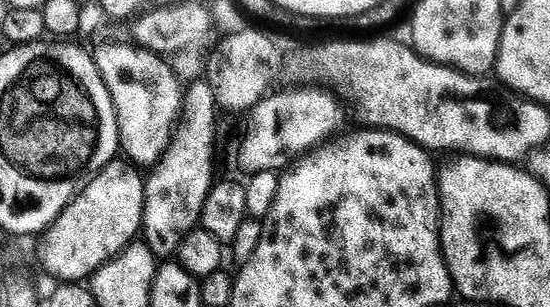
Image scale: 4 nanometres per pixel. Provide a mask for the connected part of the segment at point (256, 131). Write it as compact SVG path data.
M308 88L312 89L280 93L277 97L265 96L251 109L249 117L252 118L248 121L244 142L240 145L240 165L246 172L252 173L255 169L283 170L289 164L288 156L299 158L305 151L329 140L337 132L337 98L323 88Z

